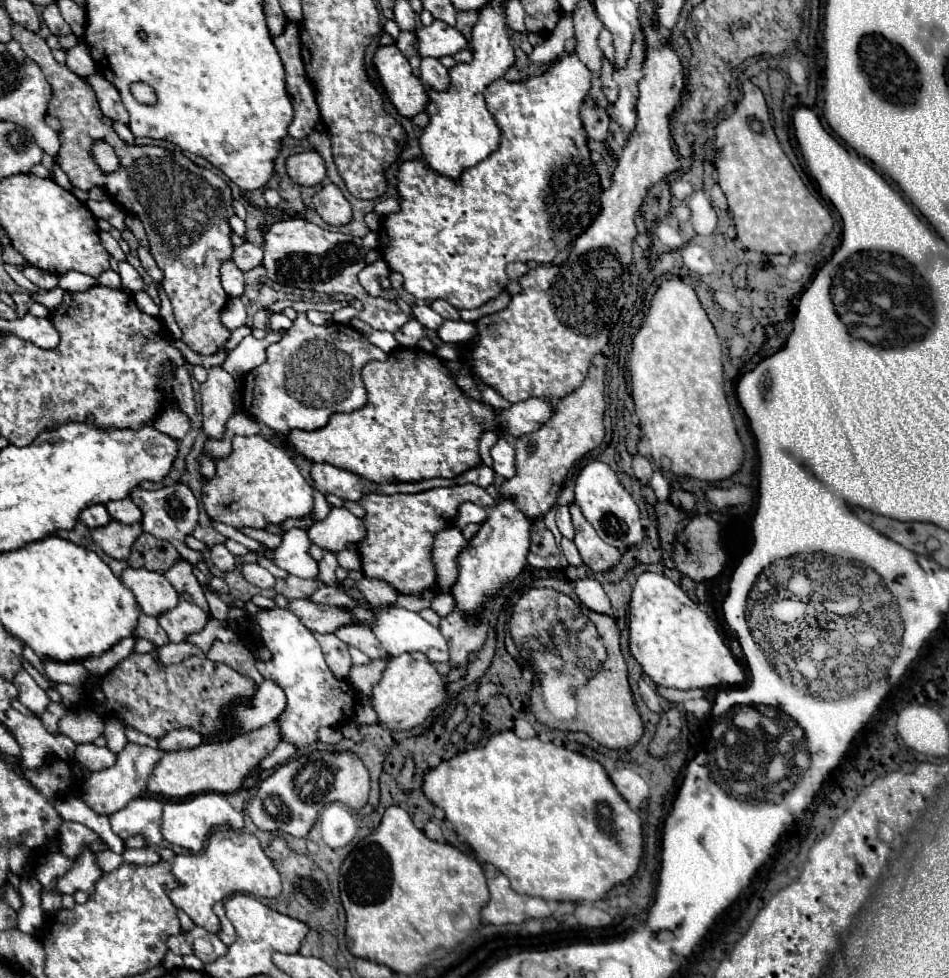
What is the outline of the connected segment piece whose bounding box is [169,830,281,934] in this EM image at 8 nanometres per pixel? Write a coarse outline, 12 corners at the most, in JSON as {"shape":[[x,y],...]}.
{"shape":[[217,830],[175,856],[173,906],[213,934],[215,902],[275,898],[281,878],[253,834]]}

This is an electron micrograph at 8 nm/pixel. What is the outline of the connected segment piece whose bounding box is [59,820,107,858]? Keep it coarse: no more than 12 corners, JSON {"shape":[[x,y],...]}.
{"shape":[[77,822],[59,824],[61,852],[75,858],[81,844],[107,848],[93,830]]}

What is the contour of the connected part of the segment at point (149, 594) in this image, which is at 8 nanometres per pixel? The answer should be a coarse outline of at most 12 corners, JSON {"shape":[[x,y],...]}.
{"shape":[[125,568],[123,584],[147,616],[173,610],[179,594],[161,574]]}

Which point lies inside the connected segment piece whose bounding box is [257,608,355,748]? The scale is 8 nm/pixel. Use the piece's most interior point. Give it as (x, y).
(315, 698)

